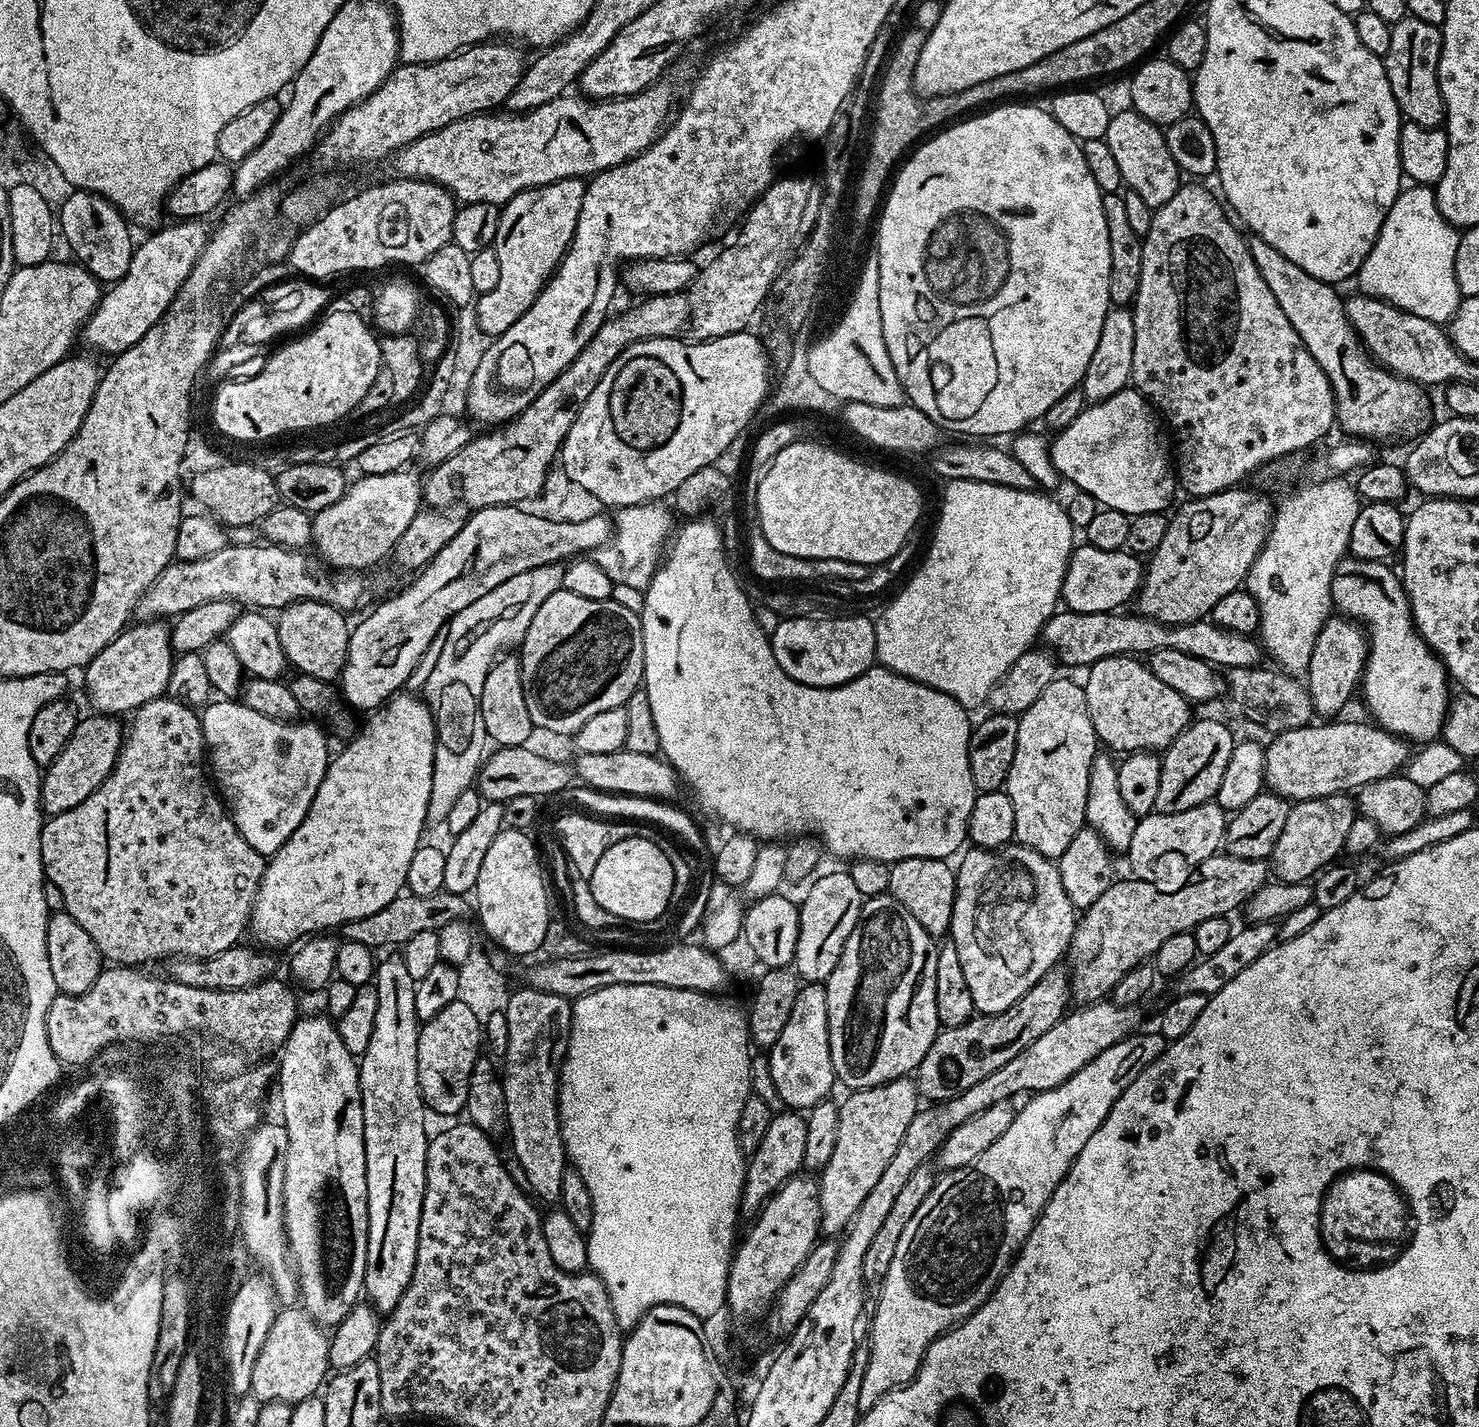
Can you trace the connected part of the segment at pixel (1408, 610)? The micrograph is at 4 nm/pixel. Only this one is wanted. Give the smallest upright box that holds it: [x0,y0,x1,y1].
[1332,558,1450,742]

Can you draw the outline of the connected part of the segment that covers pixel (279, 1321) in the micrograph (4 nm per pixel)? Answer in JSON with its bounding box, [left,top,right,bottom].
[251,1307,330,1405]

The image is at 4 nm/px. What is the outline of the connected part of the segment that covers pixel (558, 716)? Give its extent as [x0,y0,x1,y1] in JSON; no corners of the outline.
[518,590,644,737]

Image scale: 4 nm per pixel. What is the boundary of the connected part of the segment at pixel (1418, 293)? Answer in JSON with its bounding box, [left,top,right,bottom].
[1359,186,1462,325]

